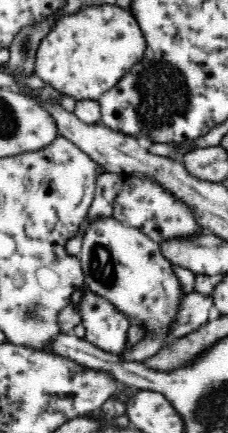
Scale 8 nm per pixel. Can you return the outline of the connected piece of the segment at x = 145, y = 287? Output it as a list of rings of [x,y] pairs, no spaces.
[[[113,216],[101,217],[89,221],[89,225],[85,229],[79,258],[85,273],[84,287],[88,287],[102,299],[108,300],[111,307],[126,315],[127,319],[134,319],[134,321],[146,325],[146,329],[139,327],[143,331],[139,342],[133,345],[128,352],[122,352],[119,356],[125,358],[126,361],[141,363],[144,359],[159,352],[170,339],[171,323],[177,314],[178,303],[180,303],[180,281],[172,271],[170,260],[164,259],[160,245],[154,243],[153,238],[148,237],[139,229],[115,220]]]

